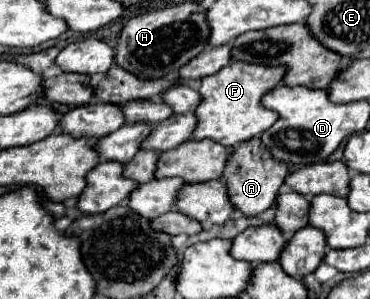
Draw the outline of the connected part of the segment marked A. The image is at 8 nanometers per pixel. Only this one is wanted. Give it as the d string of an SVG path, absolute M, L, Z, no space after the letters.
M253 137L235 147L223 173L229 187L229 197L243 215L259 215L265 209L269 209L275 203L279 187L285 183L287 175L289 175L289 165L285 165L285 161L277 161L269 153L269 149L261 145L261 137Z

